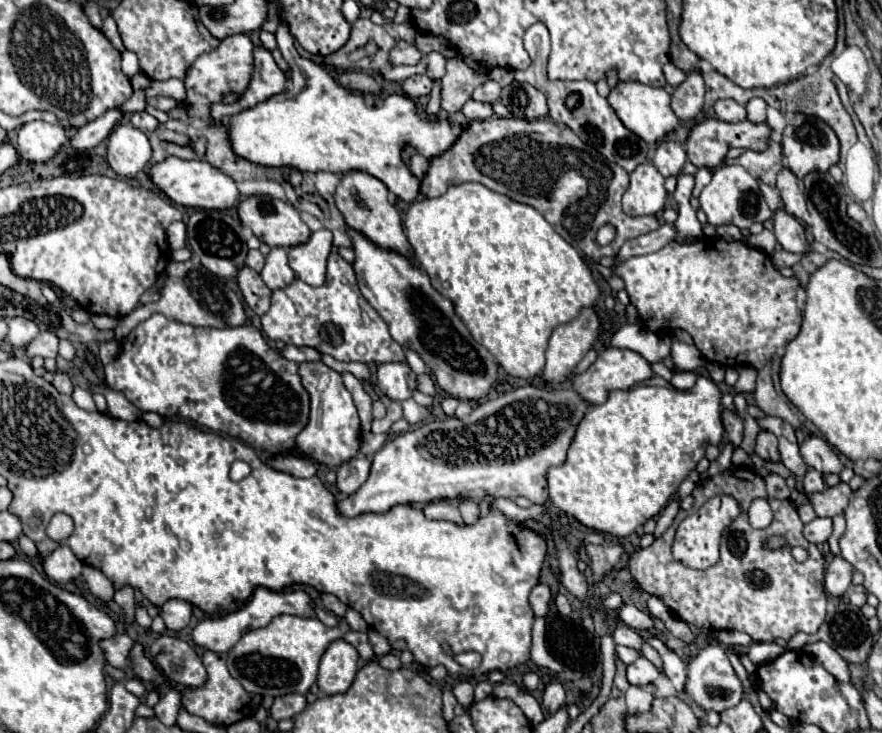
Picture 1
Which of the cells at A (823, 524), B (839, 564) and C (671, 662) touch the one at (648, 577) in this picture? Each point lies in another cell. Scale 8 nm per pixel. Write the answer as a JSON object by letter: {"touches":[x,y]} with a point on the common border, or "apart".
{"A":{"touches":[806,538]},"B":{"touches":[823,580]},"C":"apart"}

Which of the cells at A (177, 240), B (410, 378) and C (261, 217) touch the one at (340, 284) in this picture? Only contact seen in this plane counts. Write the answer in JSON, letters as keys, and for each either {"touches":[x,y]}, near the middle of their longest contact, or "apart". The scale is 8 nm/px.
{"A":"apart","B":{"touches":[391,360]},"C":"apart"}

